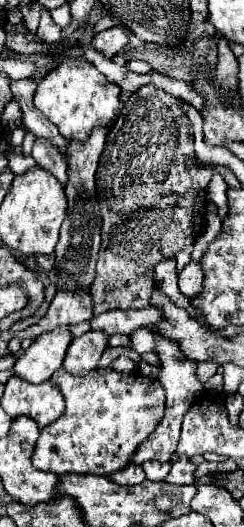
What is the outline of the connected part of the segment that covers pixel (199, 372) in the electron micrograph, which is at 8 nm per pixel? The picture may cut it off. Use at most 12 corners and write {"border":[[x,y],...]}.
{"border":[[200,362],[196,376],[208,382],[218,370],[216,362]]}

